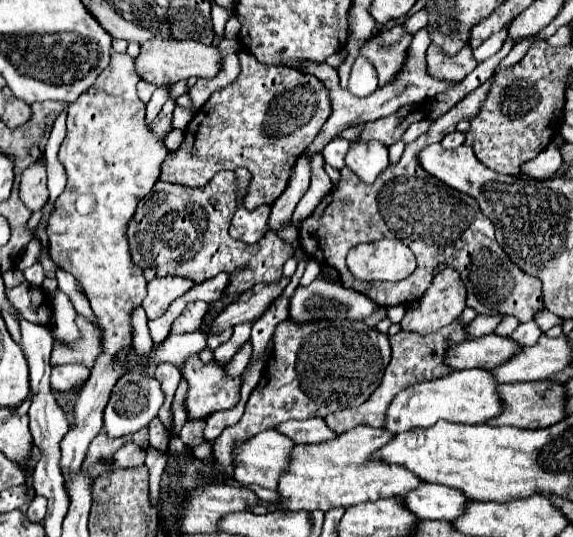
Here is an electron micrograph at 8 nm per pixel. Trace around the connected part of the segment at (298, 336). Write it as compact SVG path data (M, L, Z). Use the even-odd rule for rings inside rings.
M323 318L323 320L305 322L305 324L285 320L277 326L273 334L273 344L275 344L273 352L263 368L257 388L249 396L243 418L235 426L227 426L221 432L221 436L213 442L213 454L217 458L217 464L213 466L215 476L221 476L221 470L233 476L231 446L235 446L235 442L243 442L243 438L249 438L251 434L259 434L263 430L275 428L275 424L285 420L307 420L313 416L323 418L341 408L339 400L353 400L353 406L365 402L371 396L371 392L379 386L383 370L387 368L391 360L391 346L385 334L381 334L377 328L369 328L365 322L351 322L341 318L335 318L335 320Z

